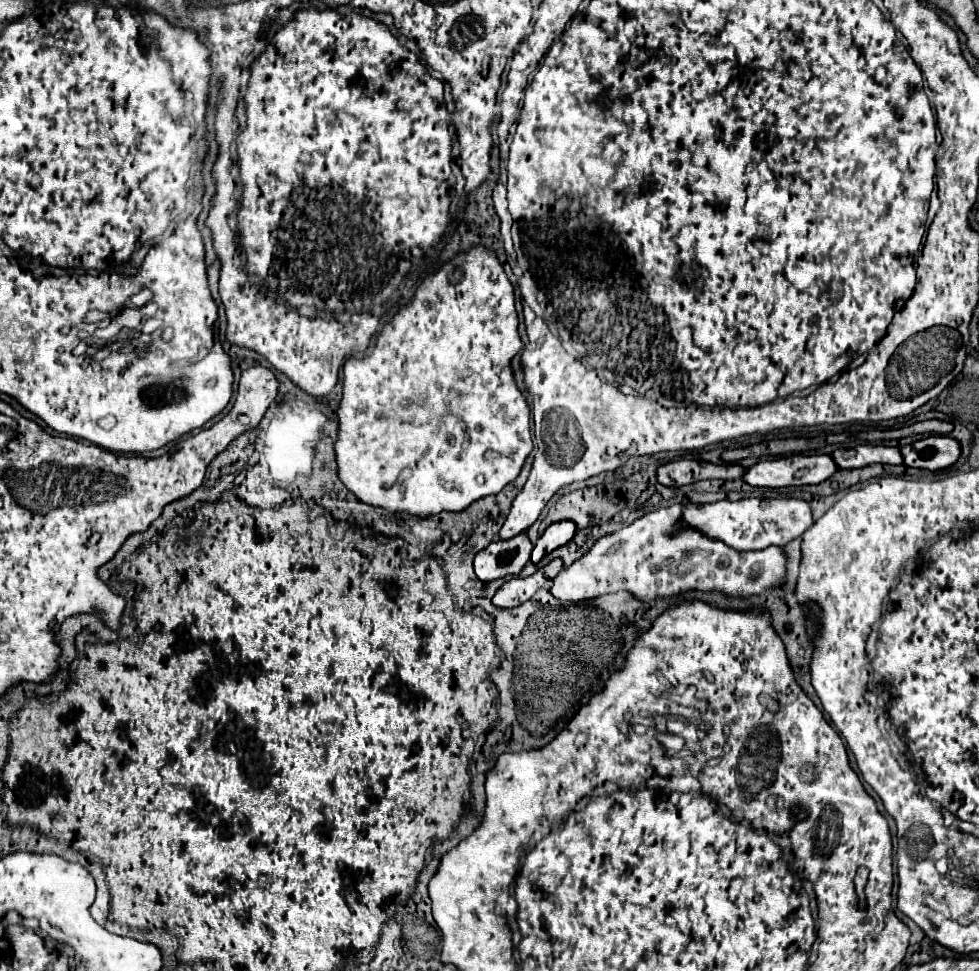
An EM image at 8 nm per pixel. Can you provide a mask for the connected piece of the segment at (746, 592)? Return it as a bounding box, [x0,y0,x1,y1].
[552,504,788,602]

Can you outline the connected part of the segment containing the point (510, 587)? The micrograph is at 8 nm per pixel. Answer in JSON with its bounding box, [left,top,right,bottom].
[492,558,564,608]

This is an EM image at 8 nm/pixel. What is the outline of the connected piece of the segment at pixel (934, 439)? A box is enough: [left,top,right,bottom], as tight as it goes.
[900,436,962,470]

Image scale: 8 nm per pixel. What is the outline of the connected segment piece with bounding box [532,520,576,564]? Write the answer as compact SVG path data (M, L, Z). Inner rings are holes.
M560 520L550 524L532 550L532 562L538 564L544 554L550 554L552 550L564 546L574 536L574 532L576 532L576 524L572 520Z

